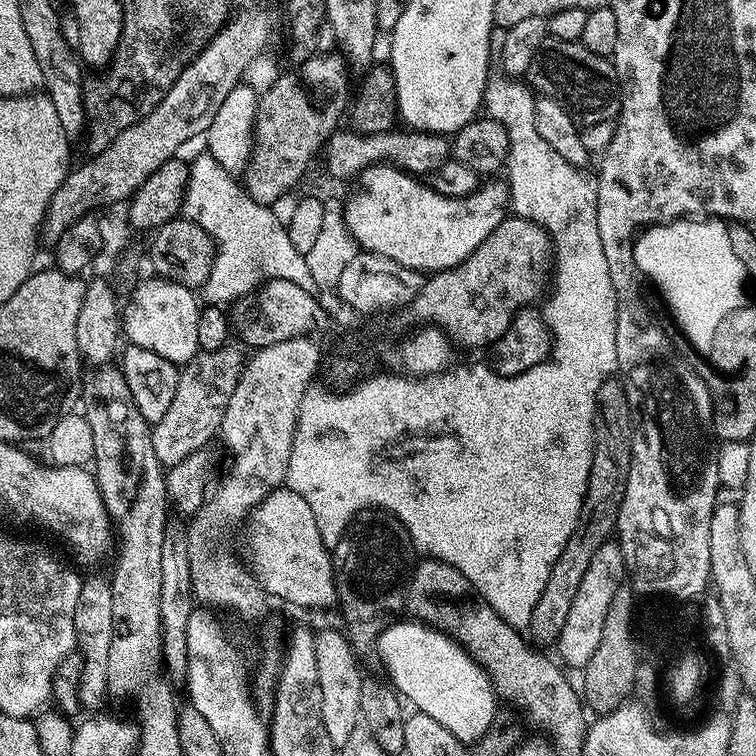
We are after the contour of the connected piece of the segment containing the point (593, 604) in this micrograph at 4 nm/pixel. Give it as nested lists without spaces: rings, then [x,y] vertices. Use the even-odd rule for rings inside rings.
[[[609,542],[598,546],[594,558],[590,558],[590,566],[586,566],[586,575],[582,577],[582,583],[578,586],[578,594],[574,594],[574,602],[570,602],[570,614],[566,614],[566,626],[562,626],[560,631],[559,659],[569,669],[572,667],[582,670],[590,662],[594,650],[598,650],[598,641],[602,639],[602,625],[606,622],[606,610],[610,606],[610,598],[614,598],[614,594],[625,580],[624,555],[619,543]]]

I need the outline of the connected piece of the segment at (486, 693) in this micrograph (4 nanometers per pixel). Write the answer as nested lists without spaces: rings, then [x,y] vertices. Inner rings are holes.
[[[400,618],[388,625],[376,640],[375,651],[380,651],[380,660],[384,663],[387,679],[393,688],[415,711],[434,718],[434,722],[446,726],[454,738],[458,738],[465,746],[471,746],[486,734],[491,720],[498,711],[498,697],[482,664],[476,663],[468,651],[444,633],[431,628],[429,624],[421,624],[415,618]]]

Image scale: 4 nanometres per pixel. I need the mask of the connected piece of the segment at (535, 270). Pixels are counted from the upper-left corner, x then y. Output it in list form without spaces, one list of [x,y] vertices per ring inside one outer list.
[[[509,214],[502,222],[498,222],[498,226],[494,226],[486,242],[482,242],[482,246],[478,246],[478,250],[474,250],[470,258],[453,268],[431,273],[425,279],[422,290],[412,299],[410,311],[420,322],[431,322],[435,327],[444,329],[453,345],[460,347],[461,344],[464,348],[495,345],[496,341],[502,338],[502,334],[506,334],[510,322],[520,313],[521,308],[529,307],[533,303],[532,299],[540,291],[545,291],[546,273],[552,259],[552,241],[544,233],[542,226],[521,216]]]

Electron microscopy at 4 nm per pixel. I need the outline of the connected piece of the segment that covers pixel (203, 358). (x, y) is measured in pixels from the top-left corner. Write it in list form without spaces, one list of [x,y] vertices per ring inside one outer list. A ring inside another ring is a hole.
[[[225,346],[213,352],[198,351],[191,361],[180,368],[178,390],[174,390],[170,410],[166,410],[166,414],[152,424],[154,454],[158,454],[160,464],[171,466],[182,462],[182,458],[190,458],[190,454],[201,451],[204,443],[219,433],[230,394],[234,394],[240,370],[246,363],[245,357],[240,357],[239,350],[232,347]]]

